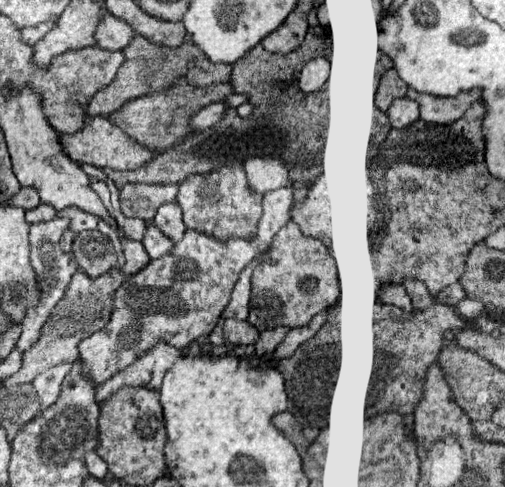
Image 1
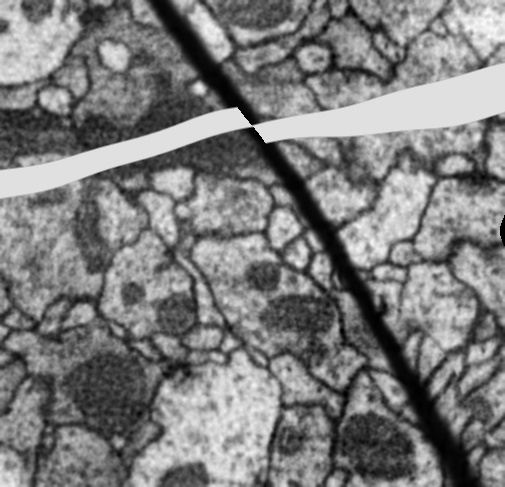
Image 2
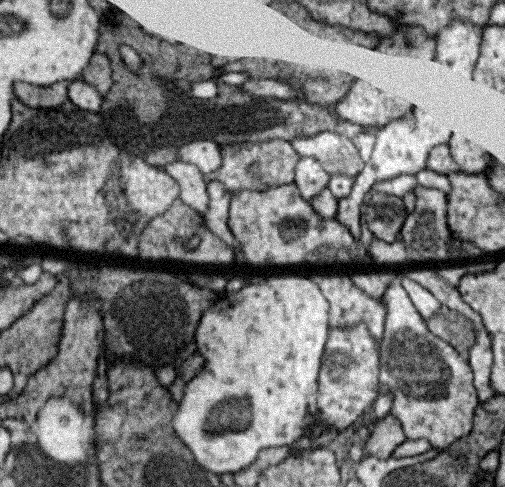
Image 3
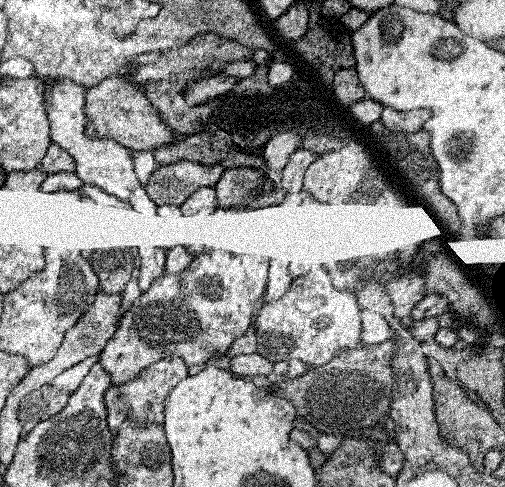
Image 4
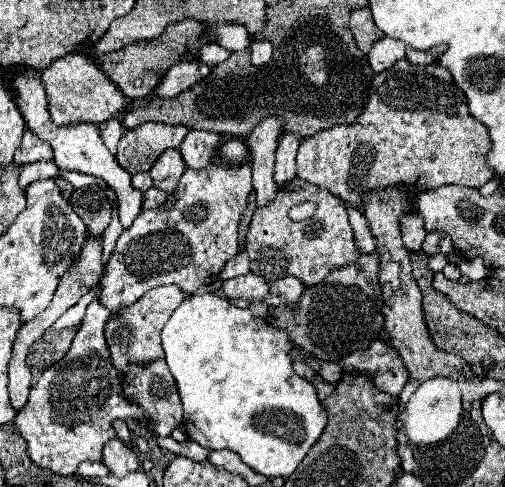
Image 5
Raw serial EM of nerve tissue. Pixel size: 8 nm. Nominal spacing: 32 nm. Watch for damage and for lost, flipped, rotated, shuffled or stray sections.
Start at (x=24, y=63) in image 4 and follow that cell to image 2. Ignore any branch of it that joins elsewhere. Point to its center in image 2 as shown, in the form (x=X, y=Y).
(x=365, y=241)

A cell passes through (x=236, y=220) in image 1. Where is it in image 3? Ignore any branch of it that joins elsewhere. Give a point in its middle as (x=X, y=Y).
(x=262, y=165)

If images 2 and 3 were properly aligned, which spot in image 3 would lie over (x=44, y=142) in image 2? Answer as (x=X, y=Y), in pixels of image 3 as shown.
(x=77, y=138)

